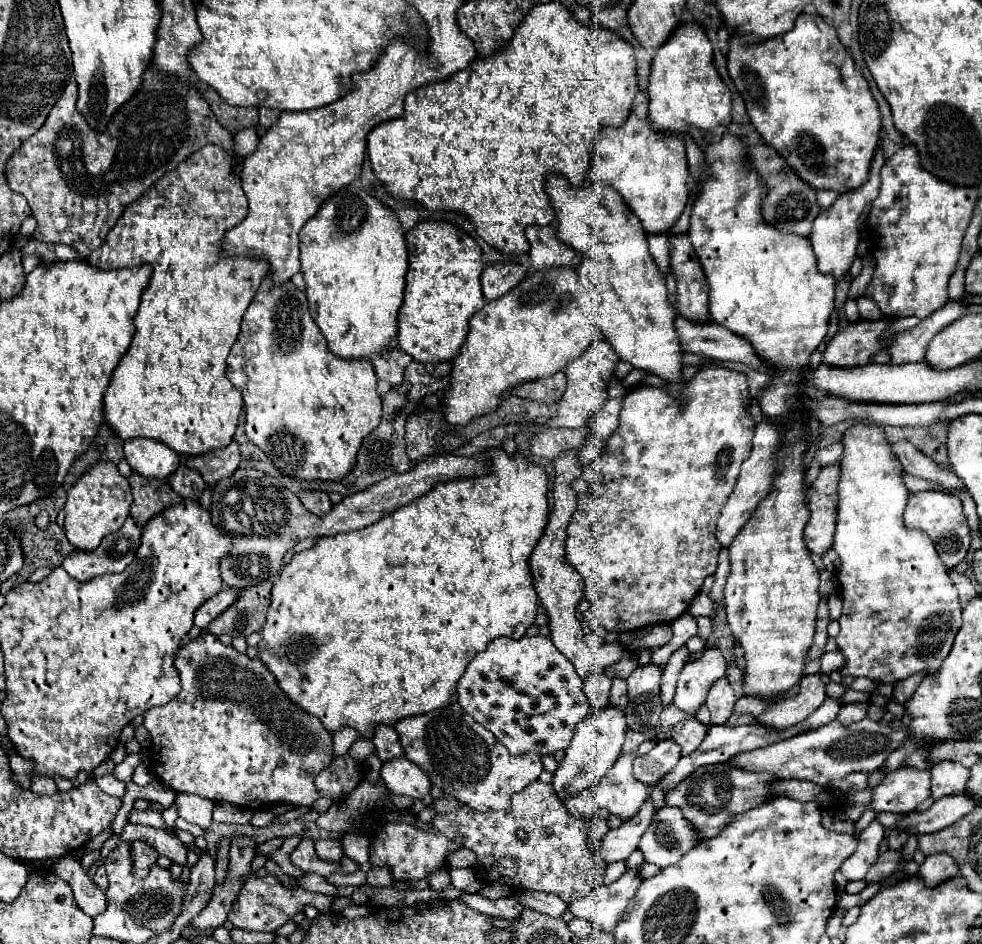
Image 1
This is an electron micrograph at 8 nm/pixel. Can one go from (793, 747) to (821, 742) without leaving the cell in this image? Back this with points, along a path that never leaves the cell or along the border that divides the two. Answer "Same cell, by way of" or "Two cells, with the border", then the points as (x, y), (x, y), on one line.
Same cell, by way of (807, 742)

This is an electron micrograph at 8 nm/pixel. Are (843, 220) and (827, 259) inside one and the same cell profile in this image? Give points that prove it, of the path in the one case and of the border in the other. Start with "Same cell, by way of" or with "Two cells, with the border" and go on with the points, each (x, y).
Same cell, by way of (838, 229)

